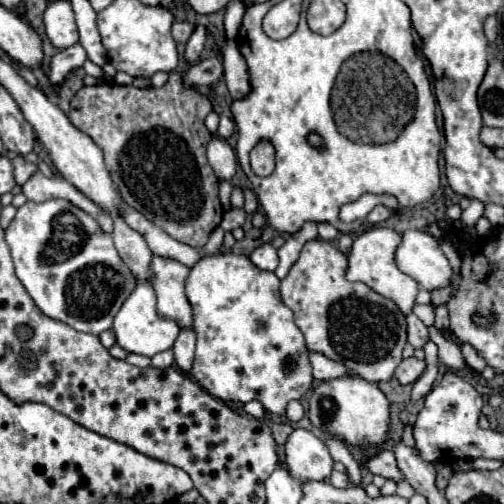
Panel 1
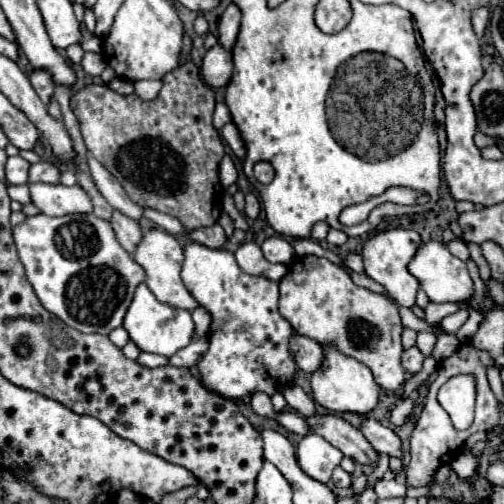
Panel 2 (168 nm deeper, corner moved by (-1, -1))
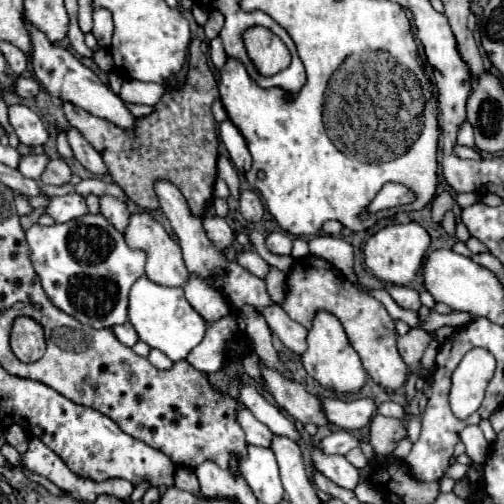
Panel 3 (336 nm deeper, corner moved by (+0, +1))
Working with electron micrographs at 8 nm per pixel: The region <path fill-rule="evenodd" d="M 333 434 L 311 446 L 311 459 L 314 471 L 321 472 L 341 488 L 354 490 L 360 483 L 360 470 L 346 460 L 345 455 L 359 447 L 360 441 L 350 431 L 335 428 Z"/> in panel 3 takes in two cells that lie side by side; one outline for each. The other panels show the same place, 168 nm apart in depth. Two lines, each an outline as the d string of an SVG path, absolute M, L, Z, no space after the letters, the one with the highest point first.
M335 428L333 434L325 436L323 440L317 440L320 449L323 449L325 454L340 454L344 455L353 448L359 447L360 441L351 435L350 431Z
M317 442L311 446L311 459L314 471L321 472L341 488L354 490L360 483L360 470L346 460L345 455L325 454Z

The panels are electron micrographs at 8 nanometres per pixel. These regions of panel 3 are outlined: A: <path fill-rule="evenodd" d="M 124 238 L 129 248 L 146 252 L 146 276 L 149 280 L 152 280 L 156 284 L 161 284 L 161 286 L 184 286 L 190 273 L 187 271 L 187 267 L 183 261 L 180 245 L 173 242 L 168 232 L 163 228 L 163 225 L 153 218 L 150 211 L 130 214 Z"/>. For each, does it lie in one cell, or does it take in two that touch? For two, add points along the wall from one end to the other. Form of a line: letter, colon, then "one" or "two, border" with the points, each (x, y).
A: one

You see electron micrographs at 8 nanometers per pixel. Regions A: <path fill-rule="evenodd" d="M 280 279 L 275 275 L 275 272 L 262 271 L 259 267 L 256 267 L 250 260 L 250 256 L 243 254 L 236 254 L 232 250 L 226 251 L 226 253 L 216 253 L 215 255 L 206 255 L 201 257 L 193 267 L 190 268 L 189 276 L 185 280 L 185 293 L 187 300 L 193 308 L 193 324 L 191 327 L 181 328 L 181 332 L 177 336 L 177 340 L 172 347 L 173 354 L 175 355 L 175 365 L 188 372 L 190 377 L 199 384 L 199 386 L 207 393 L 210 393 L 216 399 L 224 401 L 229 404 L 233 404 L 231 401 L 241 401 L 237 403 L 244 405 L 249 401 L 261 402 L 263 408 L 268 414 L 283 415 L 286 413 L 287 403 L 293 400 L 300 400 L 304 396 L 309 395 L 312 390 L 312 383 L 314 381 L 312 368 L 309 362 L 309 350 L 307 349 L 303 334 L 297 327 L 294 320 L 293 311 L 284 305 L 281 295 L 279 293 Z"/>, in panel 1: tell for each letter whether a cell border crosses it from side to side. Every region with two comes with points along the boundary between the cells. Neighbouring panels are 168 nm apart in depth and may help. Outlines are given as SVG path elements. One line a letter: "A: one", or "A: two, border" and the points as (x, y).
A: two, border (193, 326), (195, 350), (189, 372)

